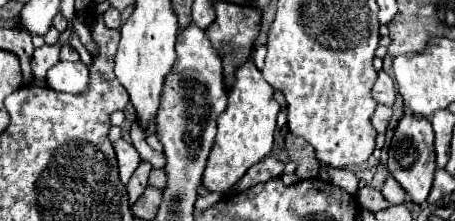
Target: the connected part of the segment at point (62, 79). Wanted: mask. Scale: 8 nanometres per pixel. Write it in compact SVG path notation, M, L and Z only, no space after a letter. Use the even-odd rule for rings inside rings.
M57 62L47 72L47 82L57 92L85 94L89 90L89 68L79 62Z

